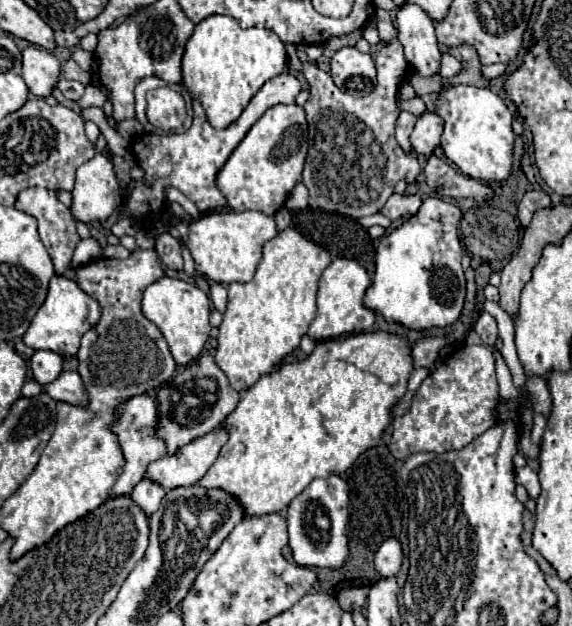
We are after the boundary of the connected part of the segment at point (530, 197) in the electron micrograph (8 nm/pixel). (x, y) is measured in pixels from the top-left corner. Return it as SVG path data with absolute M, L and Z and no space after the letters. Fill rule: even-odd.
M528 191L518 205L518 219L522 227L530 225L536 211L548 209L548 207L550 207L550 197L544 191Z

